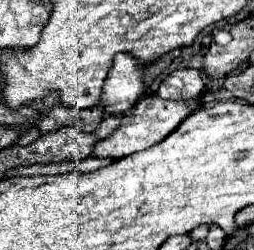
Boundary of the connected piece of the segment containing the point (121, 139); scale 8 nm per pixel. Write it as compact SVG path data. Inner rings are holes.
M144 96L132 110L130 116L122 118L120 128L114 130L114 134L110 134L104 140L98 140L94 144L92 156L96 158L124 158L128 154L134 154L138 150L146 150L148 146L154 146L156 142L164 140L164 136L168 136L168 132L172 132L180 120L184 120L184 116L192 114L192 110L196 110L198 104L180 104L180 102L168 102L168 100L160 100L158 96Z

